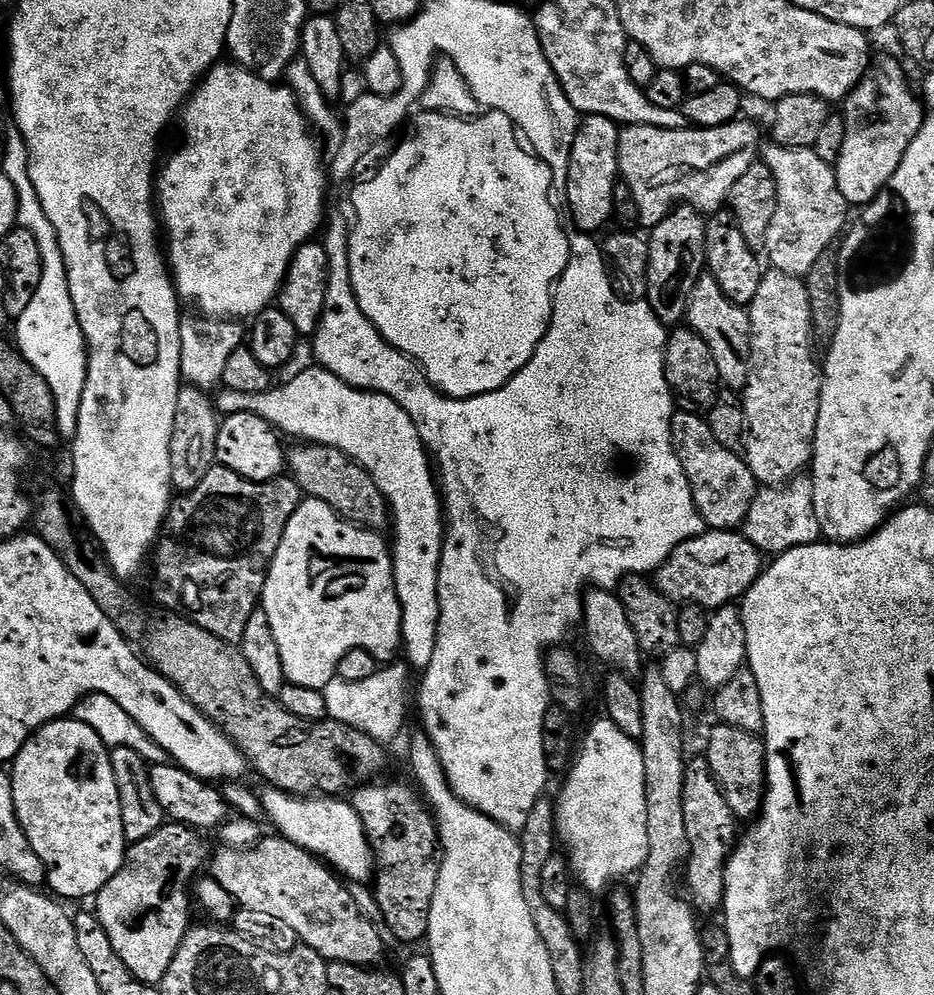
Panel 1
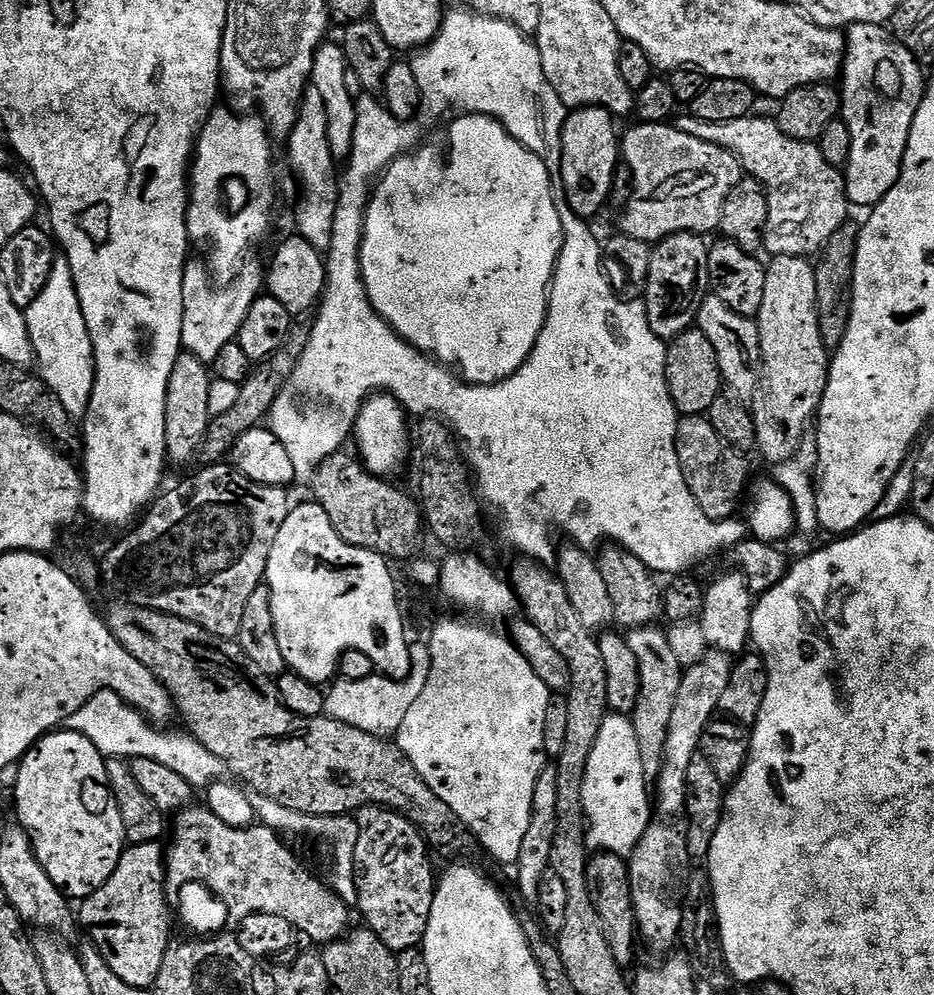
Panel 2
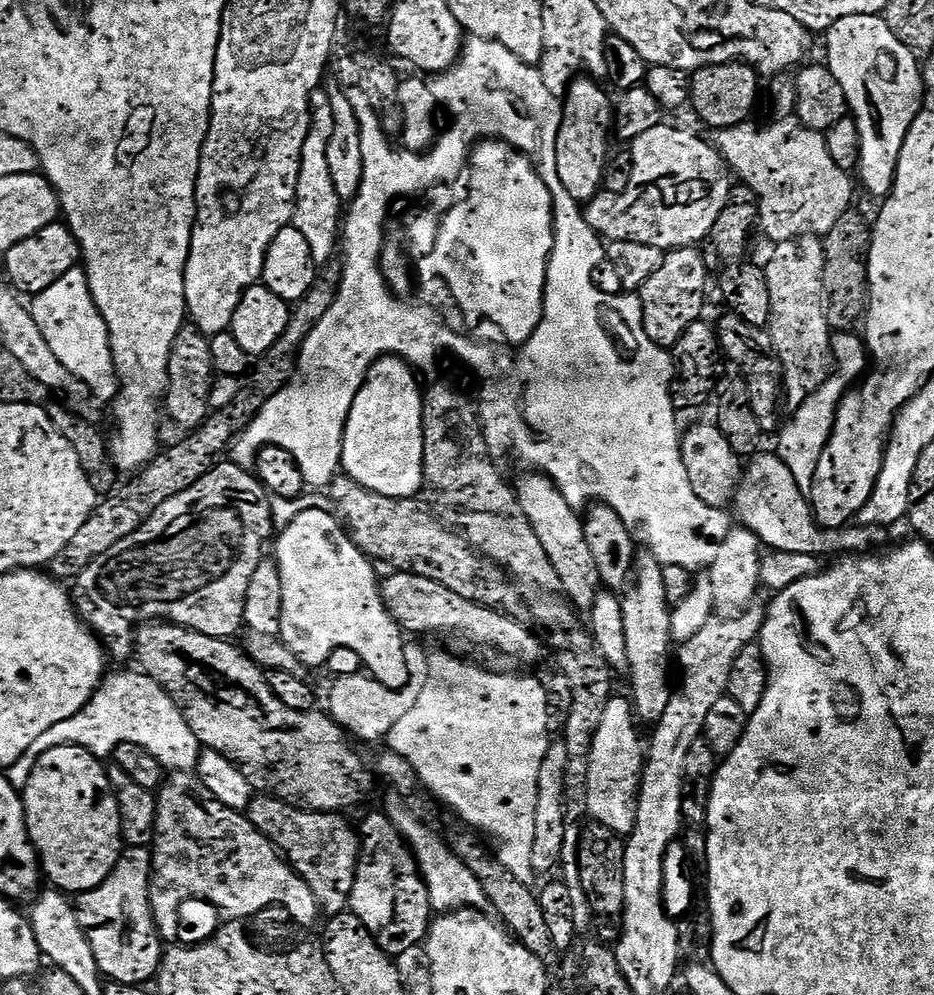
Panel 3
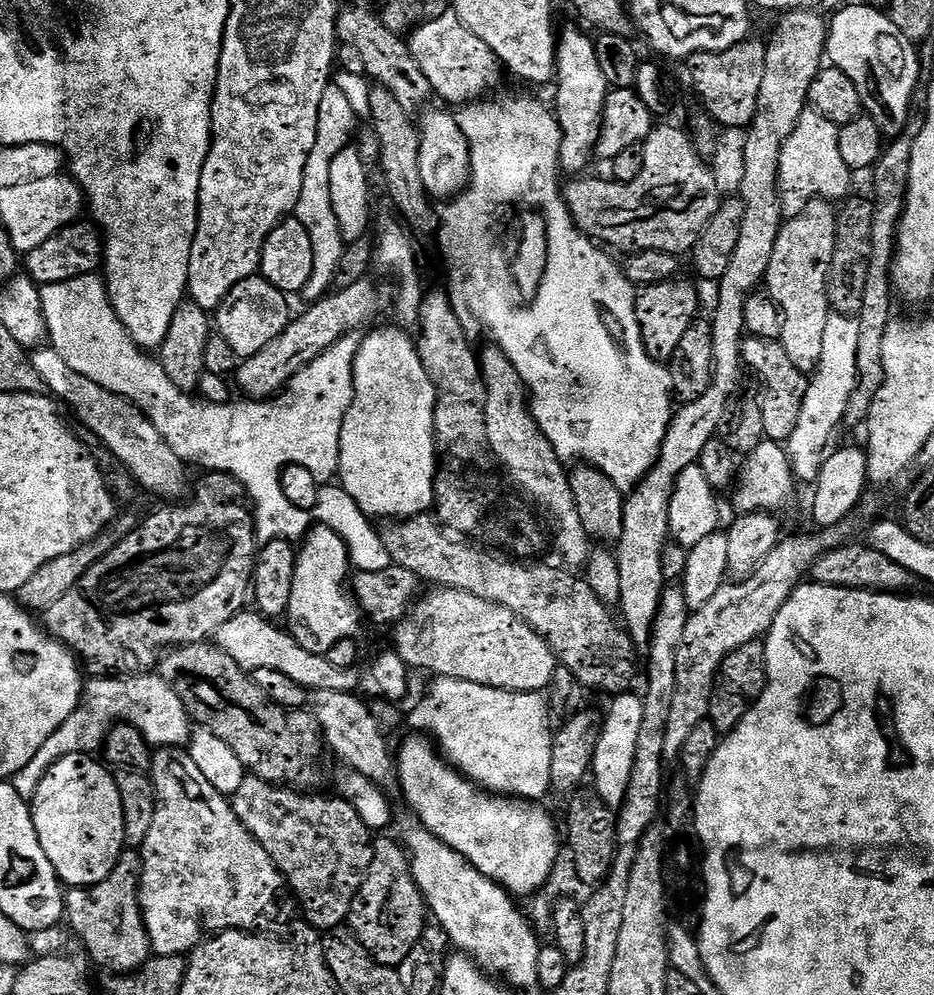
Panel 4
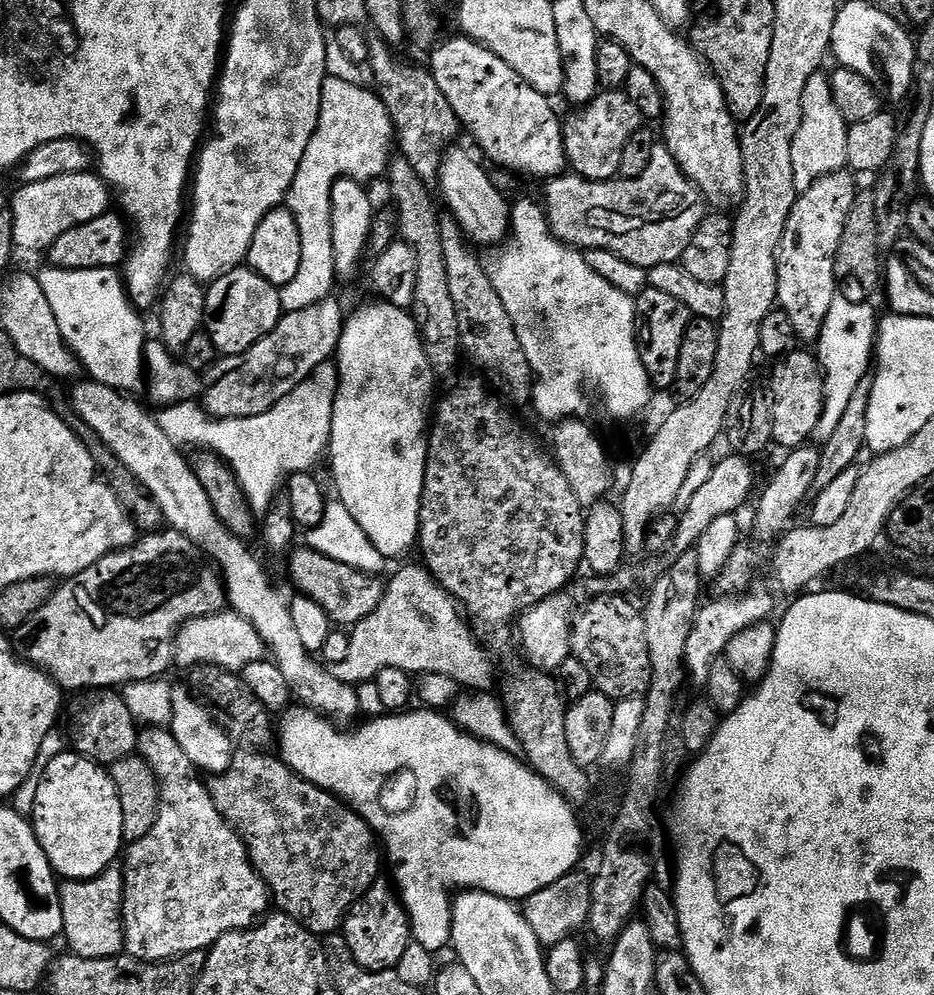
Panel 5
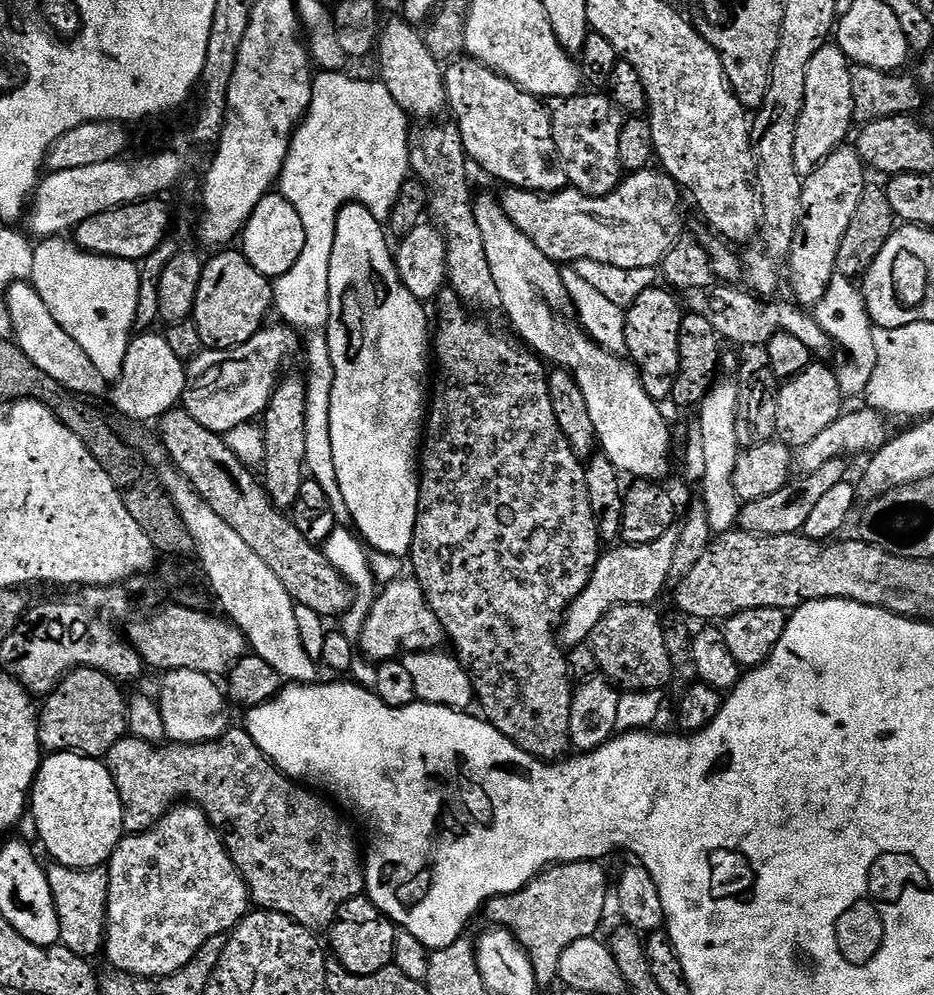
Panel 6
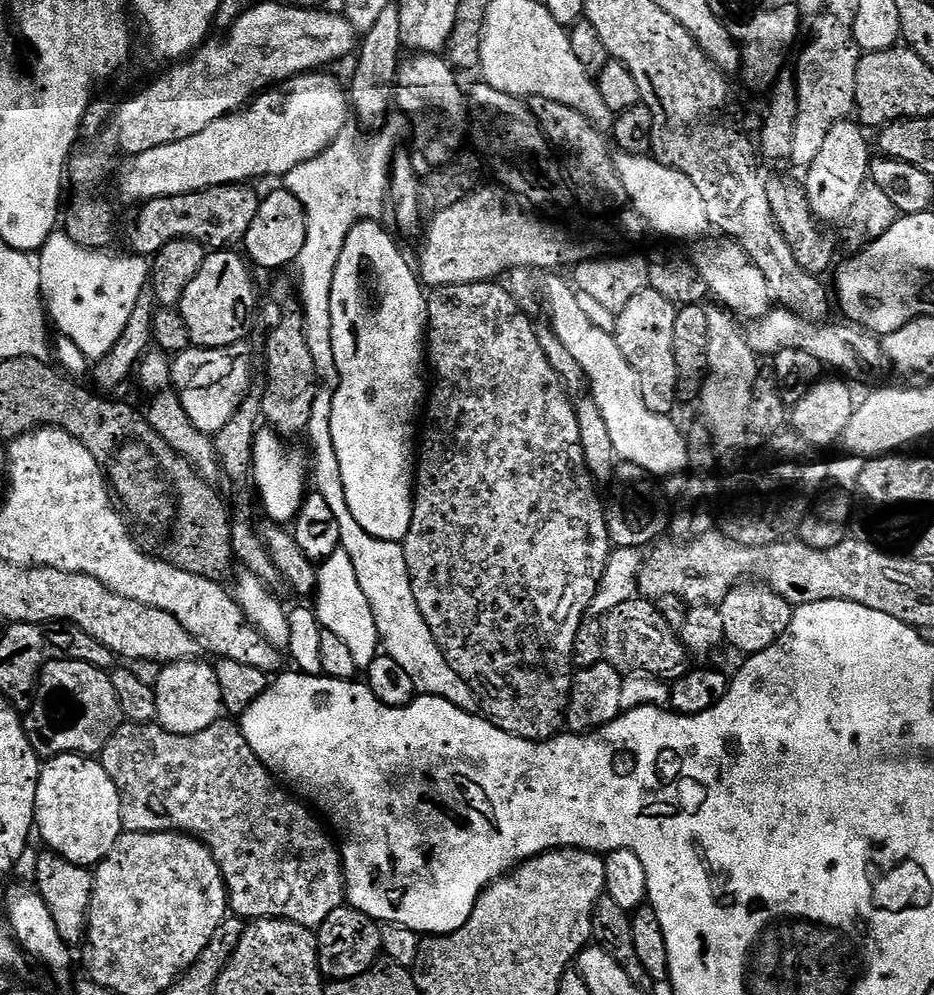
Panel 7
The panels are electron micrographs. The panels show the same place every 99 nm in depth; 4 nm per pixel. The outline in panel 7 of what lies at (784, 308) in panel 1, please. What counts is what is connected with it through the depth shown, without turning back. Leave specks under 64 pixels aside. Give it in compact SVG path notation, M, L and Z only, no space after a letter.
M849 118L834 126L822 146L818 158L803 173L802 187L810 202L810 210L817 220L843 222L848 219L850 206L858 199L858 194L870 180L873 149L868 149L865 129L855 119Z

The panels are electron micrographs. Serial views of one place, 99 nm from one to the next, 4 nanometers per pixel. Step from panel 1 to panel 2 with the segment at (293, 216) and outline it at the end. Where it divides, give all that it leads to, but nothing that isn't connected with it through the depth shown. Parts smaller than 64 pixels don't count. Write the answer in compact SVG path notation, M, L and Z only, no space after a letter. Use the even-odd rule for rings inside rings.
M223 106L217 107L209 116L196 141L194 159L190 165L190 195L188 196L188 238L193 245L212 244L213 273L228 272L244 256L251 244L256 244L268 232L272 224L272 207L276 204L276 176L272 173L272 143L267 124L256 114L227 112ZM228 180L241 180L248 191L248 201L231 216L224 209L224 187Z

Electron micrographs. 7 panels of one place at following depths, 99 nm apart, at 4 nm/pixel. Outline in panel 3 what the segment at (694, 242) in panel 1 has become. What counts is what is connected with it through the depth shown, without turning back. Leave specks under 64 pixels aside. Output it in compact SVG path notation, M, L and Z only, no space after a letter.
M699 247L673 248L665 251L662 266L646 278L638 290L642 302L642 322L650 342L659 348L675 349L678 338L686 334L686 326L701 319L704 313L704 295L708 292L708 268L706 256Z

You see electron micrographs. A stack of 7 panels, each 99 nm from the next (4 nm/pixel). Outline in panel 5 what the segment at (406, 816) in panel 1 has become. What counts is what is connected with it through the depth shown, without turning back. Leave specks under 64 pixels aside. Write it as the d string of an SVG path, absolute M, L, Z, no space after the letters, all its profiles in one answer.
M377 882L366 894L362 894L362 898L358 898L356 905L348 911L342 925L342 934L346 938L346 946L350 946L350 954L354 954L354 962L371 972L393 971L406 946L414 943L408 912L400 903L397 893L385 884Z

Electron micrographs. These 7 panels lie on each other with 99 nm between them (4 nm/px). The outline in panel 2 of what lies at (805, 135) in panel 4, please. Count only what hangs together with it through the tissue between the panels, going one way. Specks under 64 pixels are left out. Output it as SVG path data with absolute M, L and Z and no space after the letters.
M680 114L675 117L674 127L682 130L682 134L690 134L690 138L702 138L702 142L717 144L727 152L733 152L740 161L741 169L764 187L768 199L768 217L764 227L763 247L769 248L772 256L811 257L819 253L830 234L834 234L834 230L838 230L849 219L850 205L848 192L844 189L843 171L830 166L830 162L822 158L819 143L790 138L775 119L767 120L764 116L756 115L734 118L730 122L706 122L691 114Z

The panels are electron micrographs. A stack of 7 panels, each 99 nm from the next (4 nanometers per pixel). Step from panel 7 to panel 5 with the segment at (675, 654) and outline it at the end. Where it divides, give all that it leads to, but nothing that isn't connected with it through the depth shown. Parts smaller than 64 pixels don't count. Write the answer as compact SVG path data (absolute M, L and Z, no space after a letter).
M624 594L589 599L572 621L572 655L578 658L578 662L582 662L582 666L586 666L586 670L590 670L593 689L606 694L614 702L643 697L652 677L650 650L646 646L646 622L641 609L637 605L635 608L628 599L629 597Z

